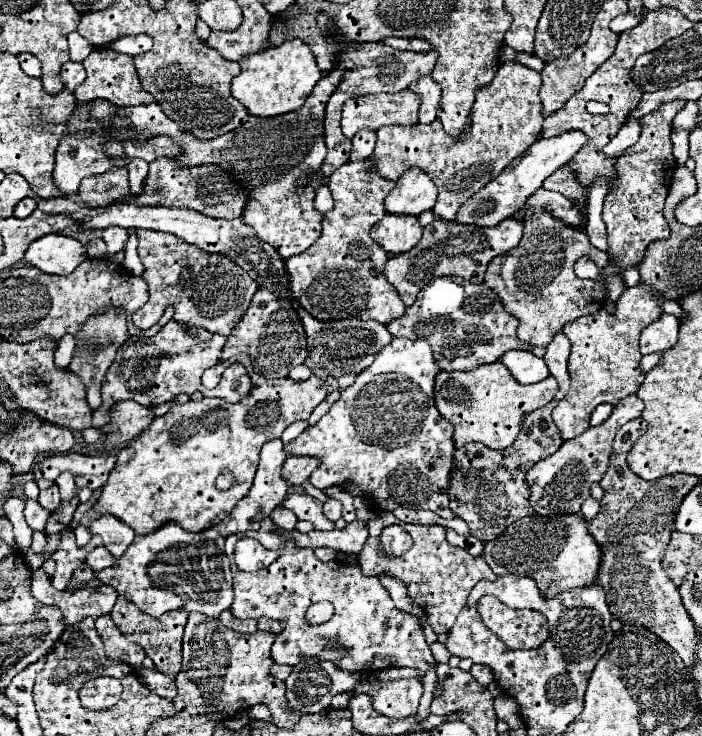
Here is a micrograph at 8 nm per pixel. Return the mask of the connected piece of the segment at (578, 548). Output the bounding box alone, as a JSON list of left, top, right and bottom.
[484,515,600,597]

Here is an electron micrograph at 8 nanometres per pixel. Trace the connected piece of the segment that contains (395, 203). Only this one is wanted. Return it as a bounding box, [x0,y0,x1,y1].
[384,169,436,217]

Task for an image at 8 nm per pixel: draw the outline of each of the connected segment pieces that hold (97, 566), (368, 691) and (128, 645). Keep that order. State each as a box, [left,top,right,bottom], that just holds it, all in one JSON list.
[[86,545,116,571],[352,679,423,719],[96,615,146,667]]

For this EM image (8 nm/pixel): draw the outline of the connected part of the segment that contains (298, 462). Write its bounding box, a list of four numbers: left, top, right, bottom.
[282,457,316,485]

